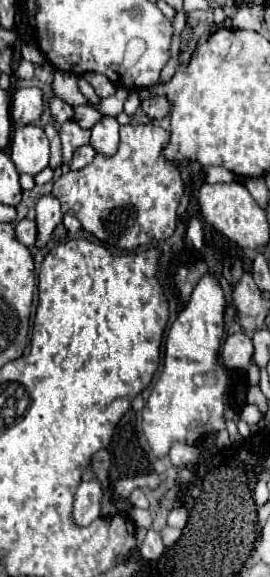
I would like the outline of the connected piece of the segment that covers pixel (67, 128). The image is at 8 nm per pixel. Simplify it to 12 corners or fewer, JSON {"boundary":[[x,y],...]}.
{"boundary":[[76,120],[60,126],[64,164],[74,152],[90,144],[90,130]]}

